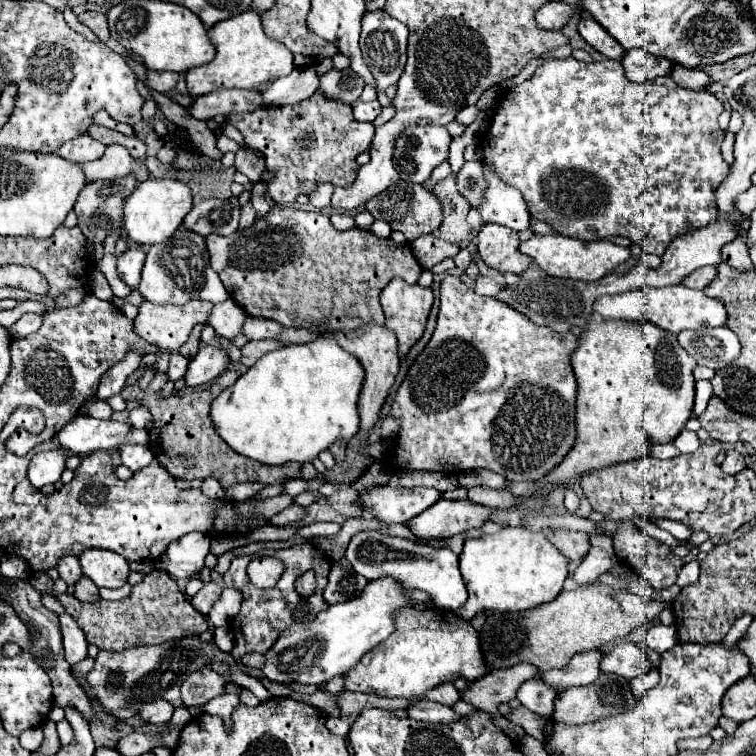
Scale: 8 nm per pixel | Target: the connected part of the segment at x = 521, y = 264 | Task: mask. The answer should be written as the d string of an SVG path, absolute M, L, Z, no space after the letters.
M485 223L477 235L477 251L481 259L501 273L523 273L533 259L519 253L519 235L497 223Z

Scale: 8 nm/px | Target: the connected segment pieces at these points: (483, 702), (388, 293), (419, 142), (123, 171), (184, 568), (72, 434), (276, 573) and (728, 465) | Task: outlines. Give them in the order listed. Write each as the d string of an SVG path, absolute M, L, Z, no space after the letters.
M521 663L509 669L489 671L481 679L471 681L469 687L459 695L465 703L473 705L475 709L497 715L497 707L501 703L509 703L515 697L521 683L535 677L537 673L539 673L537 667L529 663Z
M391 279L389 285L381 291L381 305L387 317L385 327L391 329L397 335L399 341L399 357L405 357L409 353L409 349L421 339L425 325L427 325L427 317L433 305L433 291L431 287L421 287L421 285L407 285L403 279Z
M407 127L397 139L393 167L407 183L423 183L449 155L451 135L445 127Z
M107 145L107 151L101 159L97 159L93 163L83 163L83 171L85 171L87 179L91 179L91 181L117 179L117 177L129 175L129 173L135 173L141 181L151 177L143 165L133 161L133 157L129 155L129 151L123 145Z
M199 531L187 533L169 545L159 561L159 567L175 579L191 579L205 567L211 537Z
M77 415L71 423L67 423L57 439L63 449L75 455L89 455L97 449L117 449L125 443L131 431L129 423L117 421L101 421L85 415Z
M277 558L252 560L247 567L247 574L251 583L259 588L271 588L283 575L285 567Z
M729 451L727 459L723 461L721 467L723 467L725 473L739 473L739 471L745 469L745 457L741 453L737 453L737 451Z

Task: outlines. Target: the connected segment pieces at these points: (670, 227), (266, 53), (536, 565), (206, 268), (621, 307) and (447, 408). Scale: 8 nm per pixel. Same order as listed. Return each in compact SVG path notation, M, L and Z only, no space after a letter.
M573 57L547 59L543 65L539 65L535 69L535 73L527 81L505 91L497 99L495 109L491 113L489 127L481 133L479 143L481 143L481 151L483 151L483 163L493 167L493 171L507 185L521 191L521 195L527 201L529 213L535 219L551 225L561 235L577 237L577 239L595 241L595 239L603 239L609 235L623 235L623 237L631 239L631 243L641 245L647 253L661 257L675 237L701 229L701 227L707 227L719 219L715 189L727 179L727 175L731 171L731 167L721 157L721 143L725 139L725 133L721 131L721 127L717 123L721 113L723 113L723 103L713 93L677 87L677 83L673 83L673 79L669 79L669 75L665 75L661 79L653 79L653 83L633 83L633 81L625 79L621 63L613 61L613 59L605 59L601 63L583 63Z
M249 9L241 15L235 15L231 19L225 19L217 25L213 25L209 31L209 41L215 45L215 57L207 65L193 67L187 71L187 89L193 97L207 95L219 89L253 89L253 91L265 91L275 79L289 75L293 65L293 55L281 43L269 39L263 31L261 19Z
M505 527L495 535L483 535L479 539L465 541L463 553L459 555L461 575L467 585L467 601L459 611L455 611L461 619L471 619L475 613L483 609L491 611L527 611L533 607L539 607L543 603L553 601L561 589L563 581L567 579L567 559L557 551L557 547L547 539L543 531L529 531L525 527Z
M177 229L175 235L167 243L149 247L137 291L143 295L145 301L155 303L155 305L169 305L169 303L183 305L191 299L221 303L229 299L229 293L225 291L219 275L209 265L205 239L187 229Z
M673 285L663 289L641 287L641 289L631 289L619 295L603 295L595 299L593 311L599 313L603 319L641 321L641 323L661 327L669 333L679 333L683 329L699 329L701 325L721 327L727 323L727 311L719 299L711 299L703 291L695 291L685 285Z
M447 275L441 283L441 309L435 333L423 353L411 365L405 381L397 389L395 401L391 405L391 417L401 419L399 437L391 455L393 469L409 469L409 471L469 471L469 469L489 469L503 475L509 481L537 481L545 477L575 443L575 395L577 383L571 367L571 353L577 347L577 337L567 333L555 333L551 327L539 327L525 319L521 313L513 311L505 303L497 301L495 297L481 297L473 289L469 289L459 277Z

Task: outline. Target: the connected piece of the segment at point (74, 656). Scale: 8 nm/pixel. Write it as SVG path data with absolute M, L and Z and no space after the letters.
M61 615L61 635L63 635L63 645L65 645L65 659L67 663L75 665L87 657L87 641L79 625L71 615Z

